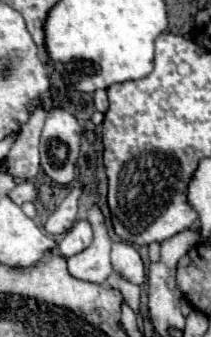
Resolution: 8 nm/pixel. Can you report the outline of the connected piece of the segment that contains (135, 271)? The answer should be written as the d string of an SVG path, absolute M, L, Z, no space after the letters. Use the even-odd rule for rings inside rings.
M130 243L112 245L112 267L130 283L140 285L144 281L144 265L138 251Z

